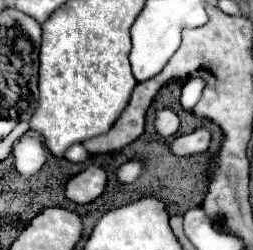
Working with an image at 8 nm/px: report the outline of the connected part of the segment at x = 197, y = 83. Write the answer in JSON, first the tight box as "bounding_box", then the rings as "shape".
{"bounding_box":[180,78,205,109],"shape":[[[195,78],[189,81],[183,88],[180,98],[182,108],[192,109],[200,100],[205,82],[202,78]]]}

